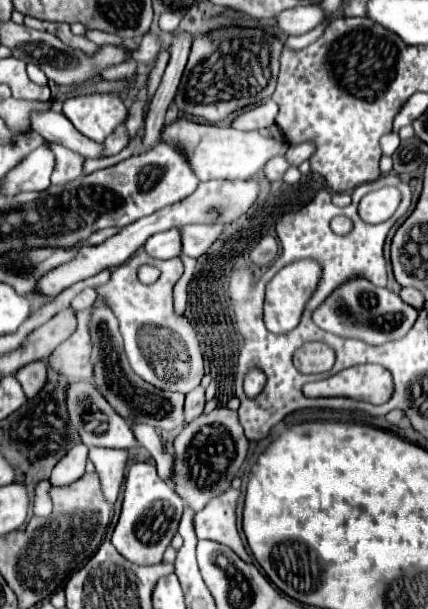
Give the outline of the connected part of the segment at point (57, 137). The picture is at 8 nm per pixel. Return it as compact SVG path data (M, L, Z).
M51 109L45 113L35 113L31 117L31 121L33 121L33 131L39 133L45 141L65 145L67 149L71 149L87 159L103 157L103 145L81 135L63 113L57 113Z

